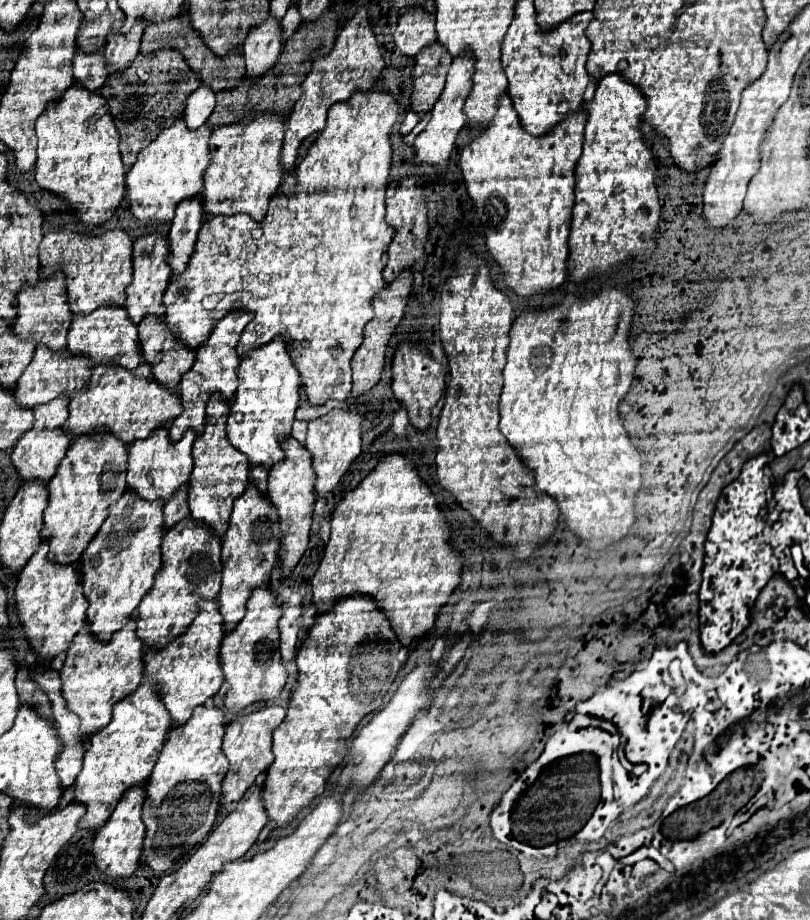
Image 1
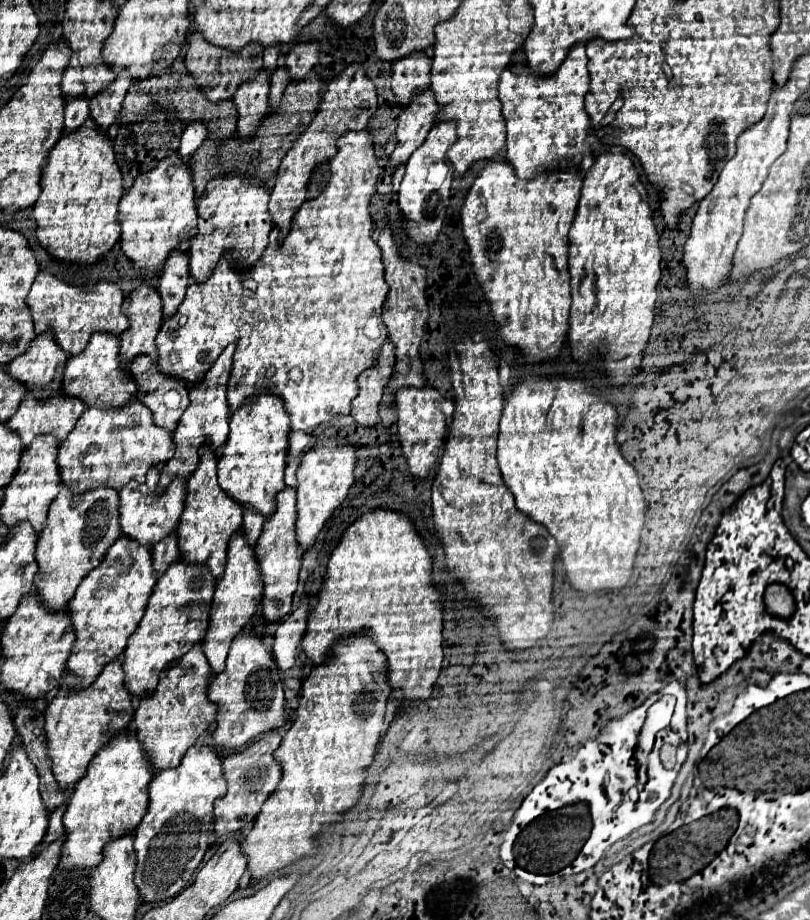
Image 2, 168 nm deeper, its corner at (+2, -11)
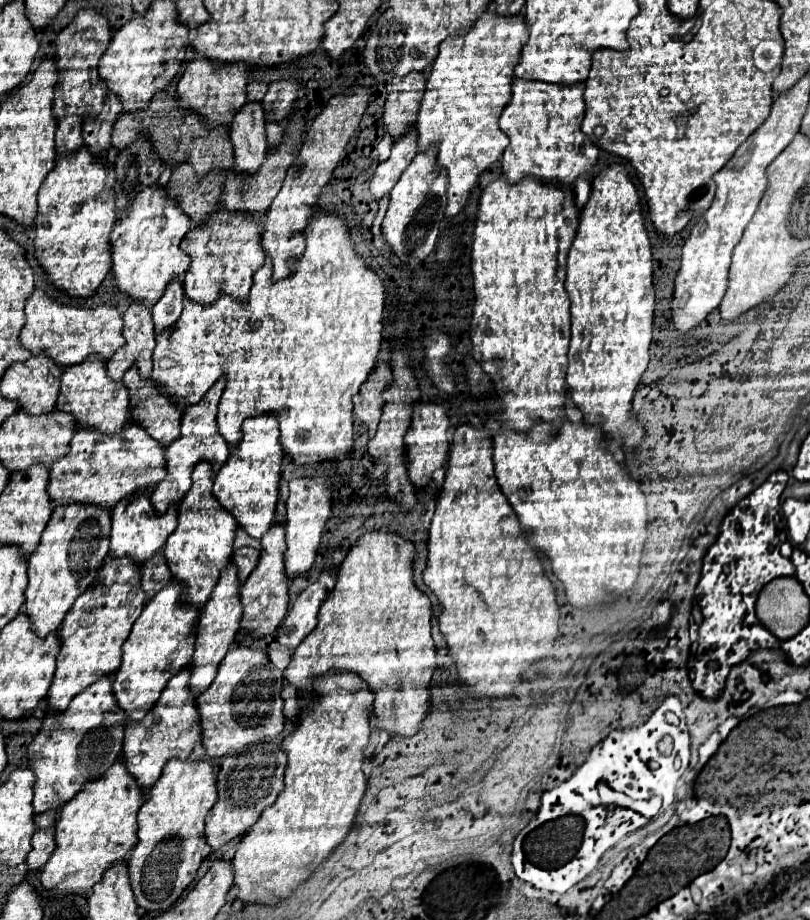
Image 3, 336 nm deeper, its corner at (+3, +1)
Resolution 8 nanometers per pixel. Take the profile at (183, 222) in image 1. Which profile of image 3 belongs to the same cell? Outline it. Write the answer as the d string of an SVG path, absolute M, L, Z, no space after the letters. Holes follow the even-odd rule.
M177 279L169 283L165 295L151 309L155 333L169 329L169 325L173 325L179 319L181 309L183 309L183 287L181 287L181 281Z

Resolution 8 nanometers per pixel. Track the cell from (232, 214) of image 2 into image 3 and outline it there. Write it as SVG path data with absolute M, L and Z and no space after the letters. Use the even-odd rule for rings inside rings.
M221 209L211 215L207 227L197 227L181 241L181 249L191 257L189 271L183 275L183 291L187 299L201 305L211 305L217 295L229 295L235 301L247 305L251 277L265 263L265 253L261 249L261 229L259 217L253 213L231 213Z

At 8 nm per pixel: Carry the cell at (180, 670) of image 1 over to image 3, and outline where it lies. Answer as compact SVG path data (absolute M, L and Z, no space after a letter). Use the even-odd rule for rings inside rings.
M183 669L175 677L171 677L157 705L151 711L147 711L145 719L139 723L131 721L125 727L123 743L127 747L123 747L123 761L125 761L127 771L135 777L135 781L139 781L141 789L151 789L161 777L161 771L169 759L185 761L195 749L197 741L201 741L199 713L195 707L197 703L187 683L189 683L189 669Z

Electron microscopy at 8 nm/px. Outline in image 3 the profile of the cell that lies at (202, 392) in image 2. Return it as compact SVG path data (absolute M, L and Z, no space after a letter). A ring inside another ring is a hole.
M221 377L207 393L205 397L197 403L197 405L189 405L183 411L183 419L181 419L181 437L175 439L167 449L165 449L165 479L155 487L155 491L151 493L151 505L157 513L165 513L169 507L173 507L175 503L179 503L191 485L191 473L193 467L201 461L209 463L213 467L213 471L221 469L221 465L225 463L225 457L229 457L229 445L225 443L225 439L219 435L217 431L217 405L219 405L219 397L223 393L223 385L225 379Z

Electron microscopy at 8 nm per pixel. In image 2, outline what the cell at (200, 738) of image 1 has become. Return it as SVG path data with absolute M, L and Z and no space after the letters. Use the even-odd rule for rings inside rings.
M194 743L178 767L158 771L150 781L150 805L136 827L136 877L140 897L146 903L168 901L178 895L194 877L206 849L214 843L214 801L226 795L226 779L220 759L210 745Z

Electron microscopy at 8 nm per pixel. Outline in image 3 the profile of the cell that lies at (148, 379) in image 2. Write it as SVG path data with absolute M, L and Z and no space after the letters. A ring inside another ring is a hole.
M133 367L125 373L123 383L129 389L129 421L141 425L153 439L163 441L165 447L177 439L181 411L167 397L157 393L153 381L143 381L137 367Z

